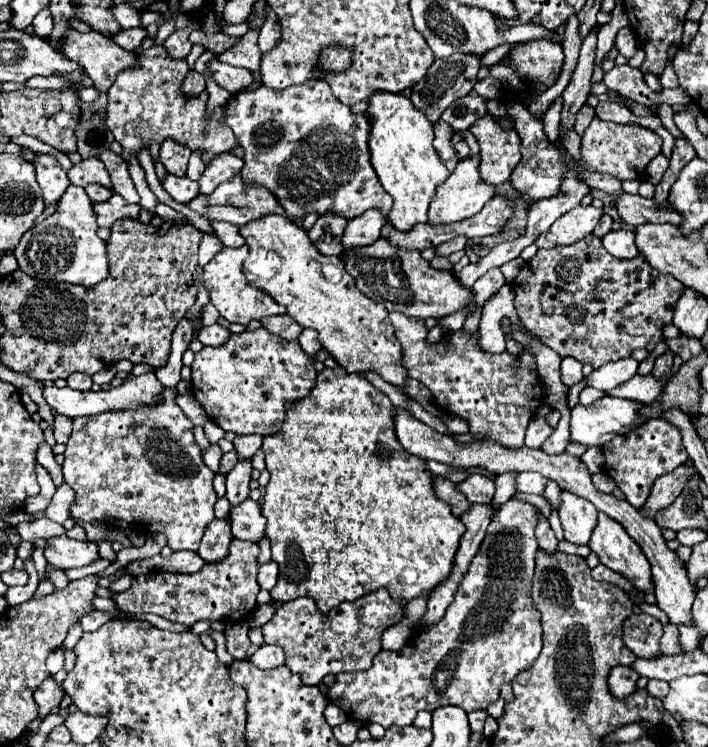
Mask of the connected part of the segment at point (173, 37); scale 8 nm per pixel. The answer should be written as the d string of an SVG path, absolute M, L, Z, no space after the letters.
M173 31L165 39L165 49L171 57L187 57L191 51L193 43L189 43L189 31Z

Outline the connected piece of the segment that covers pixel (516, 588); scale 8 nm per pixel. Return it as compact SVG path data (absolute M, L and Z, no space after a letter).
M509 499L501 505L445 617L437 625L413 635L403 649L379 651L367 671L335 675L335 683L327 687L329 703L337 705L349 719L379 723L385 729L391 725L411 725L419 711L435 711L443 705L457 705L465 711L487 709L487 705L499 697L499 687L511 683L519 671L529 669L541 653L543 631L539 611L531 601L531 579L537 553L535 527L539 517L541 511L535 505L519 499Z

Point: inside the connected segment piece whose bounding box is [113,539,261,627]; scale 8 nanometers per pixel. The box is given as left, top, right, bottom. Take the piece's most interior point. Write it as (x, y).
(225, 591)

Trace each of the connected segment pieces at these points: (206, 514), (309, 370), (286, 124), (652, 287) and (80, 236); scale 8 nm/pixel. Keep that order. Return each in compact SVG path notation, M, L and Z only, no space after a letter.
M165 389L163 393L163 401L153 407L141 407L137 411L109 411L73 419L69 449L63 453L65 483L75 491L75 503L71 505L69 515L85 523L101 521L111 529L117 525L145 533L165 533L173 551L197 551L205 527L215 519L215 473L201 459L201 449L193 437L193 423L175 403L177 391Z
M263 327L251 333L243 331L239 335L231 335L229 341L221 347L203 347L199 353L195 353L191 369L193 369L191 391L195 399L203 405L211 421L215 421L223 431L233 431L235 435L279 433L285 419L285 405L309 395L317 379L313 359L309 359L309 355L301 351L301 345L297 341L285 341L265 331Z
M307 81L281 91L273 91L265 85L241 91L227 101L225 113L225 123L233 129L245 151L245 167L241 169L245 183L267 187L285 207L289 219L303 219L311 211L317 211L319 215L337 211L347 219L353 219L373 207L379 207L383 215L391 211L391 195L381 189L381 183L369 163L369 115L353 113L351 107L333 99L325 81Z
M587 235L585 239L579 239L567 247L539 249L537 255L527 261L519 275L513 279L511 289L515 293L517 315L531 333L535 333L561 357L573 357L583 365L589 363L593 369L599 369L609 361L629 357L633 349L641 349L649 341L659 343L663 339L663 325L671 323L673 307L677 305L685 285L677 283L677 279L671 275L653 269L643 255L629 261L609 255L599 237Z
M69 185L59 199L57 211L43 223L31 227L15 247L15 259L19 269L41 281L65 281L83 287L93 287L109 275L107 243L97 237L97 221L91 209L91 201L83 187Z

